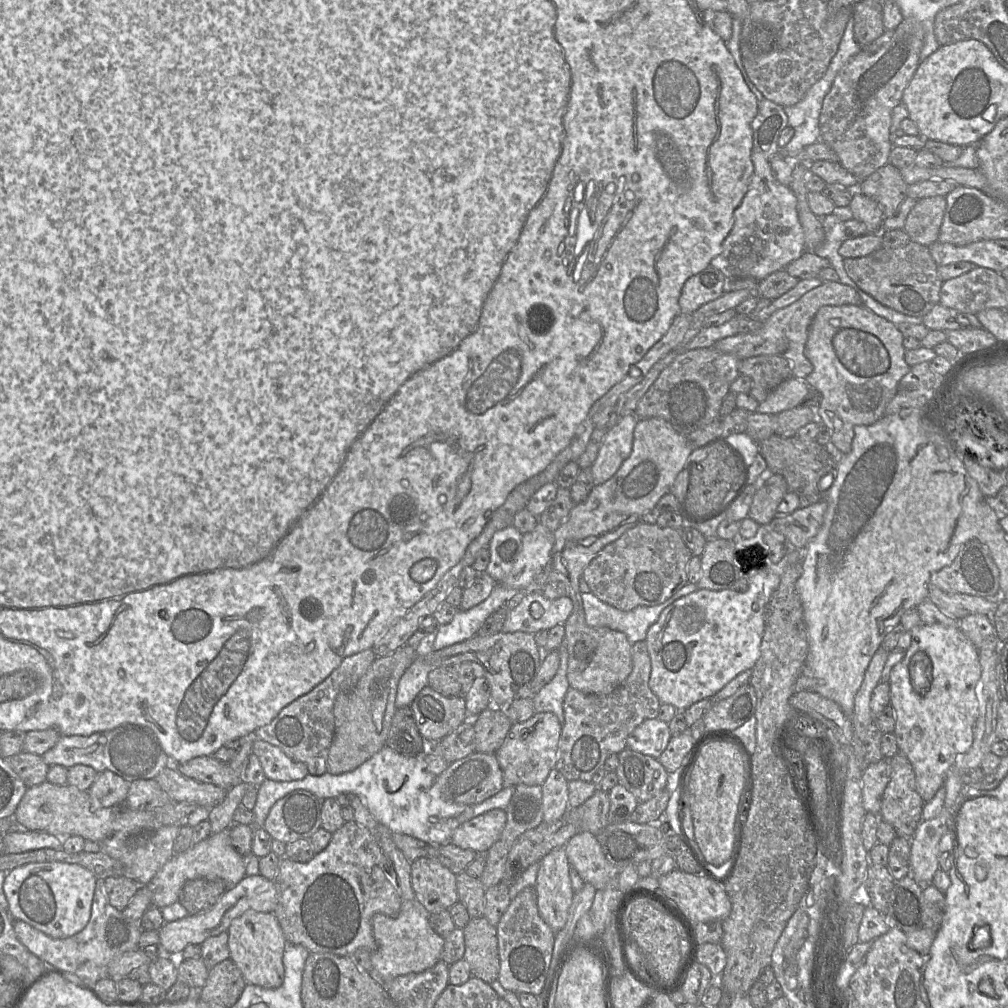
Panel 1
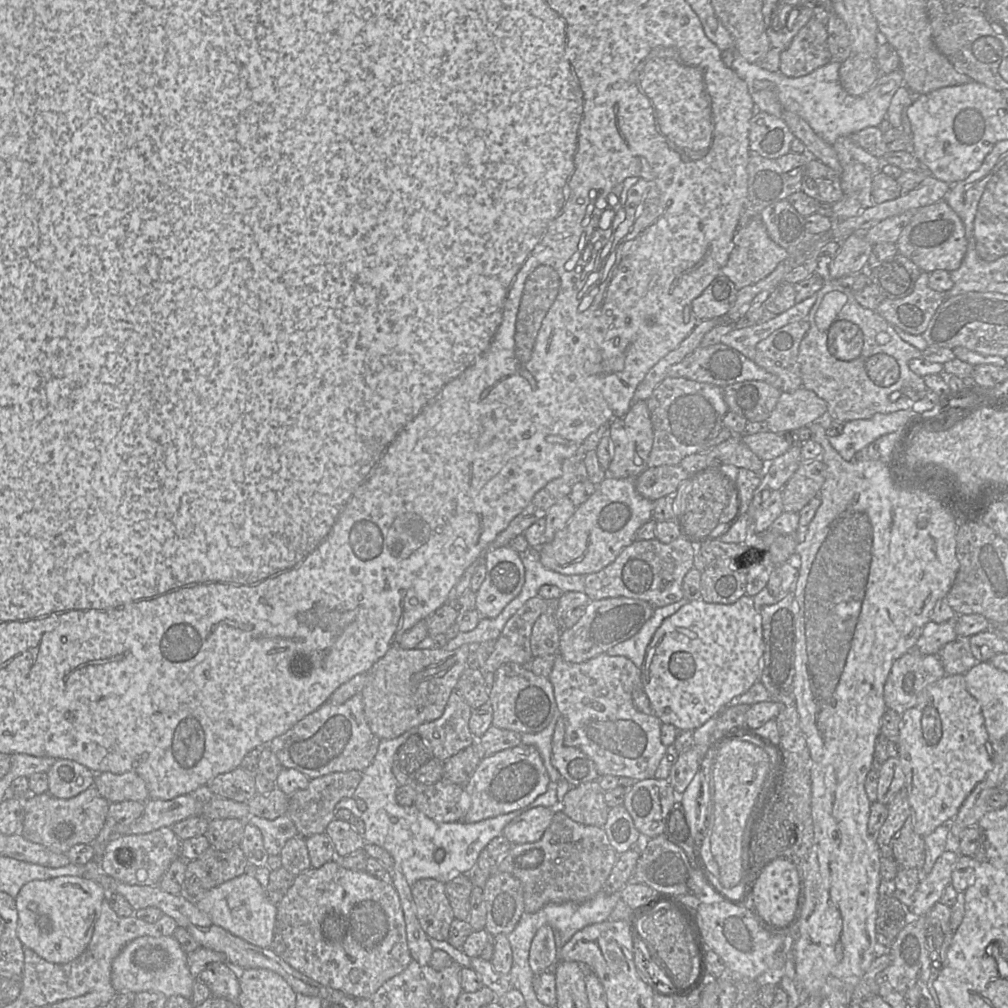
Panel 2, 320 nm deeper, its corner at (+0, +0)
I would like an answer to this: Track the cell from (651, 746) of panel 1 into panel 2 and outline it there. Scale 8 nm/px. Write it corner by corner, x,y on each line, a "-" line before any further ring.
558,652
555,656
554,665
548,678
553,686
557,710
565,722
564,744
569,747
577,748
586,754
594,762
600,777
606,775
614,776
617,778
628,777
634,781
654,778
655,771
666,751
666,746
663,745
660,739
660,728
662,723
658,717
655,715
647,715
639,712
633,704
632,691
637,685
642,685
641,669
636,667
635,664
625,656
609,656
606,653
599,654
581,663
567,662

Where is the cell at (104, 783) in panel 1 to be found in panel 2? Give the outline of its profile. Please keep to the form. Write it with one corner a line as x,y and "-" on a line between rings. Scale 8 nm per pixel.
94,785
70,799
58,799
48,793
41,795
28,795
23,799
25,811
21,830
18,832
26,840
41,844
56,853
67,853
77,844
92,844
102,830
110,803
103,798

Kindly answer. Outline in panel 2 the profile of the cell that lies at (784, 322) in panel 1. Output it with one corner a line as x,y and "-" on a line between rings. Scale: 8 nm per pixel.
723,343
708,347
699,346
681,362
671,366
667,376
674,378
682,377
697,382
716,385
720,388
749,380
766,381
769,383
769,373
766,370
745,357
741,352

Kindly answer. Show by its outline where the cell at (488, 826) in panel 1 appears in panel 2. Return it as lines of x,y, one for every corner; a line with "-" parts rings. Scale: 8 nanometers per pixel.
532,808
511,820
503,829
502,836
512,845
536,842
551,824
553,815
550,808

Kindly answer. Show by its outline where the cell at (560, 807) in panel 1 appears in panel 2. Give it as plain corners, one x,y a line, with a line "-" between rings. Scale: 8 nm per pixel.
543,925
536,932
530,947
529,963
534,975
554,970
557,946
554,931
549,925

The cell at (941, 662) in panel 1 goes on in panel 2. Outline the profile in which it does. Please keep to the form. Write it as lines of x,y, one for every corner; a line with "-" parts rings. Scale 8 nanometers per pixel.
946,675
927,686
917,704
901,715
899,728
899,760
901,762
912,808
914,831
926,837
938,826
949,824
977,784
994,767
994,742
988,735
982,708
966,687
965,675

